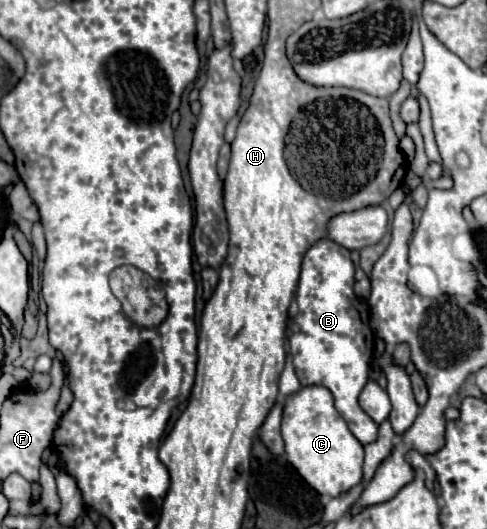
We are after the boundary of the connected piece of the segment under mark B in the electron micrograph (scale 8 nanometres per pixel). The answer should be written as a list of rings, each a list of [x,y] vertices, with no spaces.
[[[328,238],[312,244],[302,260],[302,272],[296,288],[298,314],[292,318],[288,348],[292,364],[302,386],[322,384],[334,396],[334,406],[346,420],[358,442],[376,440],[378,424],[358,406],[358,396],[370,380],[370,364],[374,356],[374,332],[362,322],[354,294],[354,262],[350,250]]]

